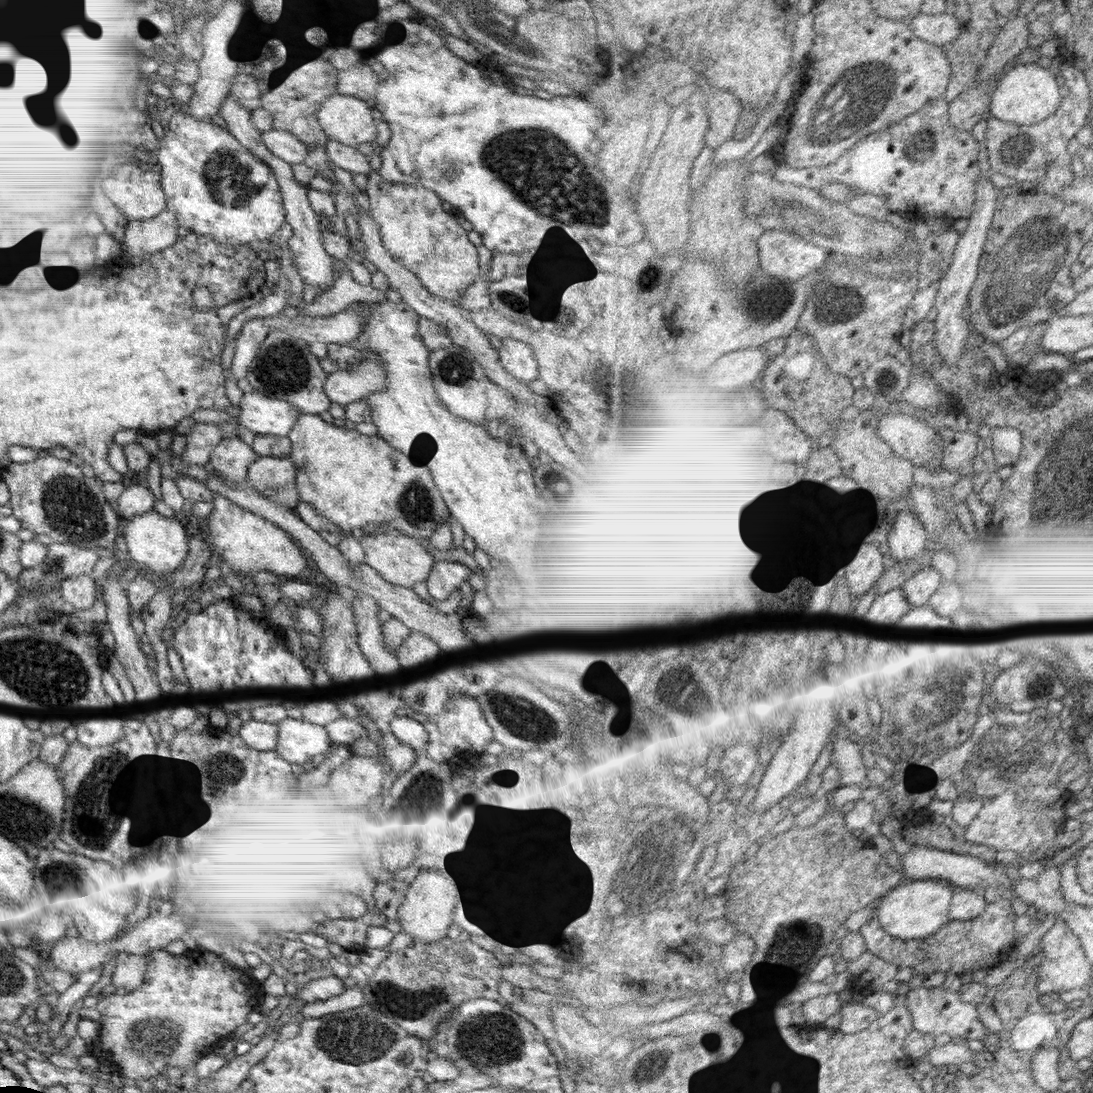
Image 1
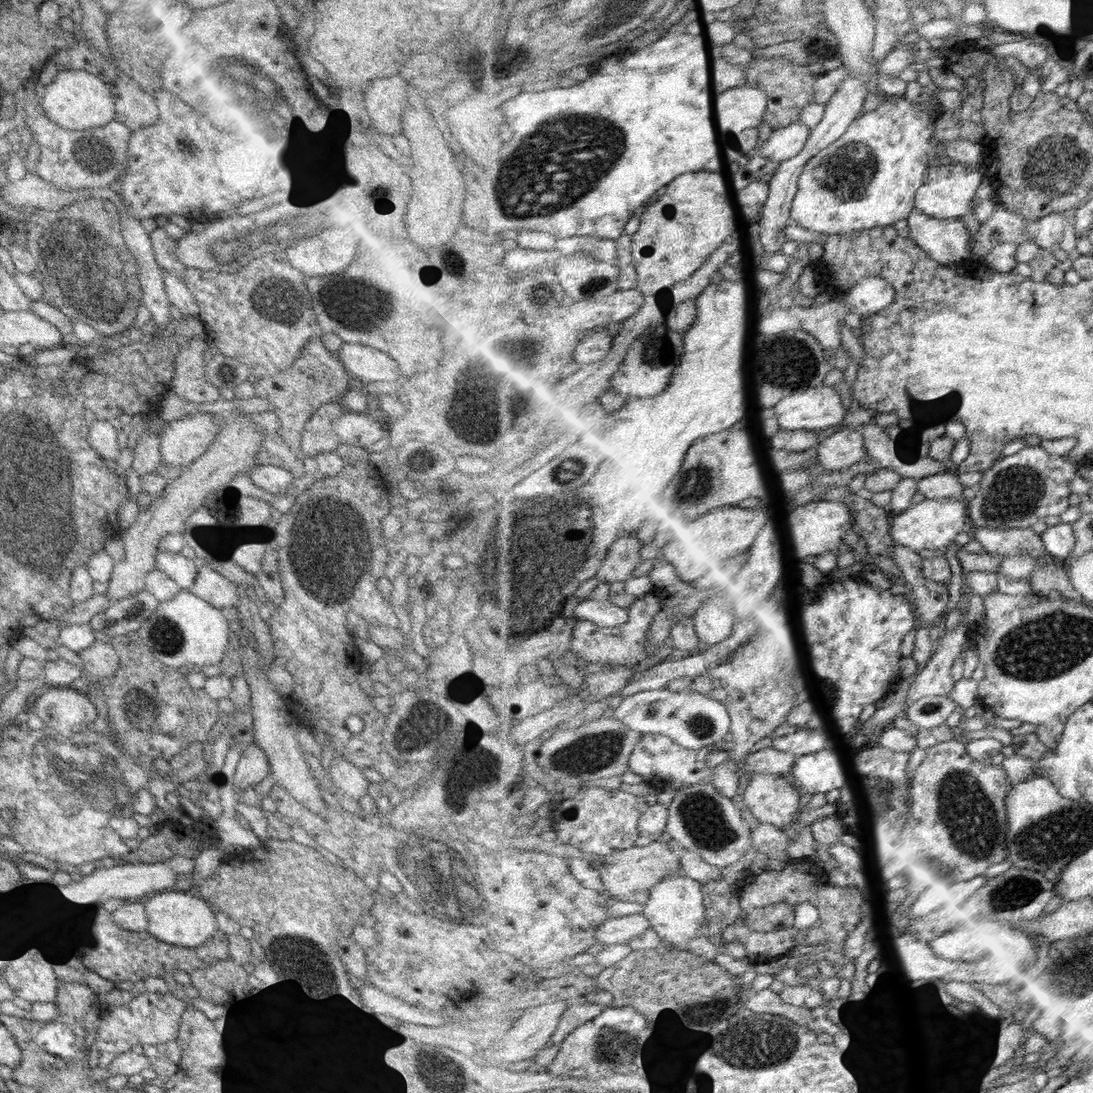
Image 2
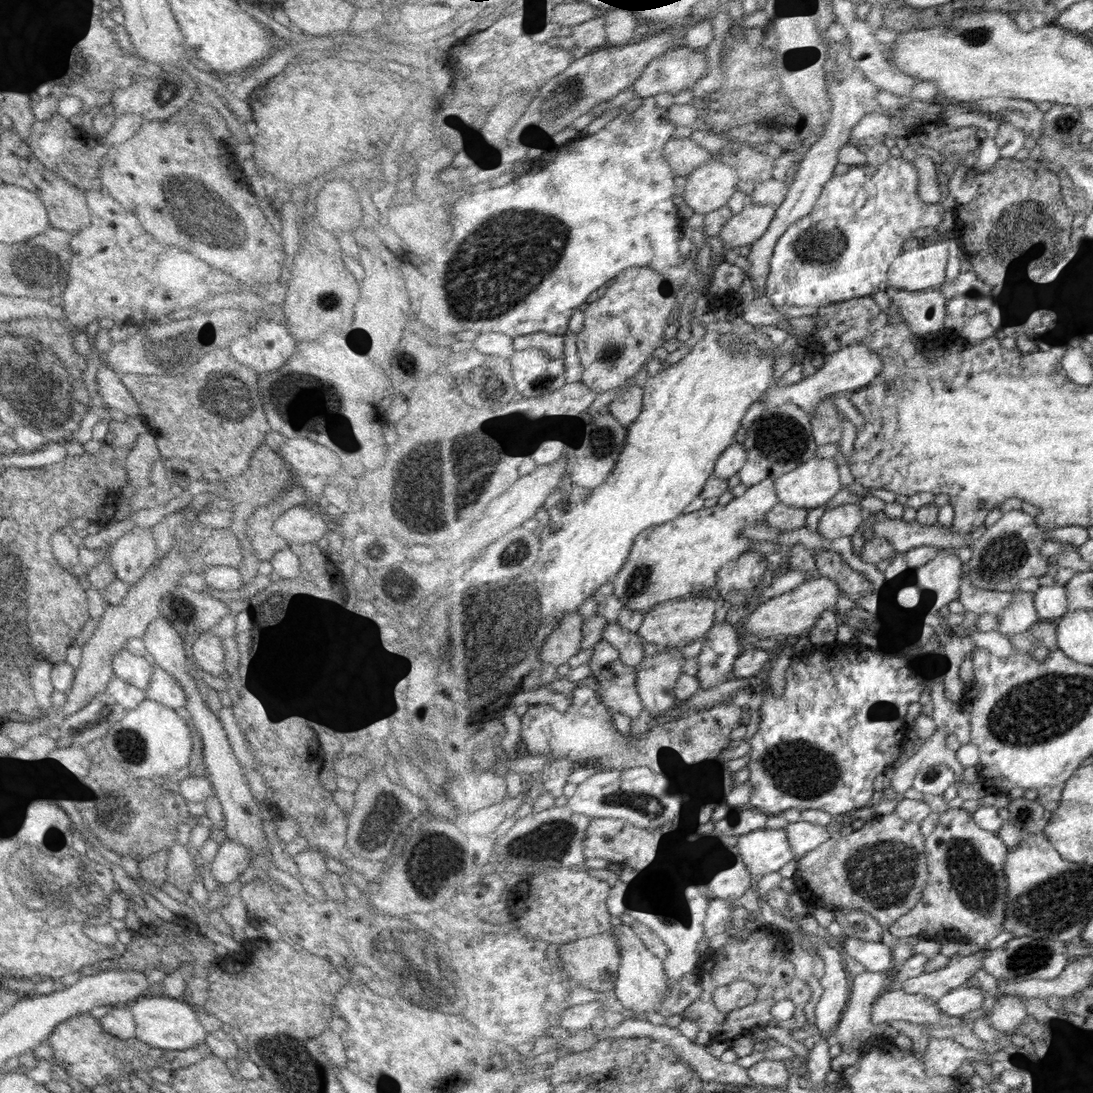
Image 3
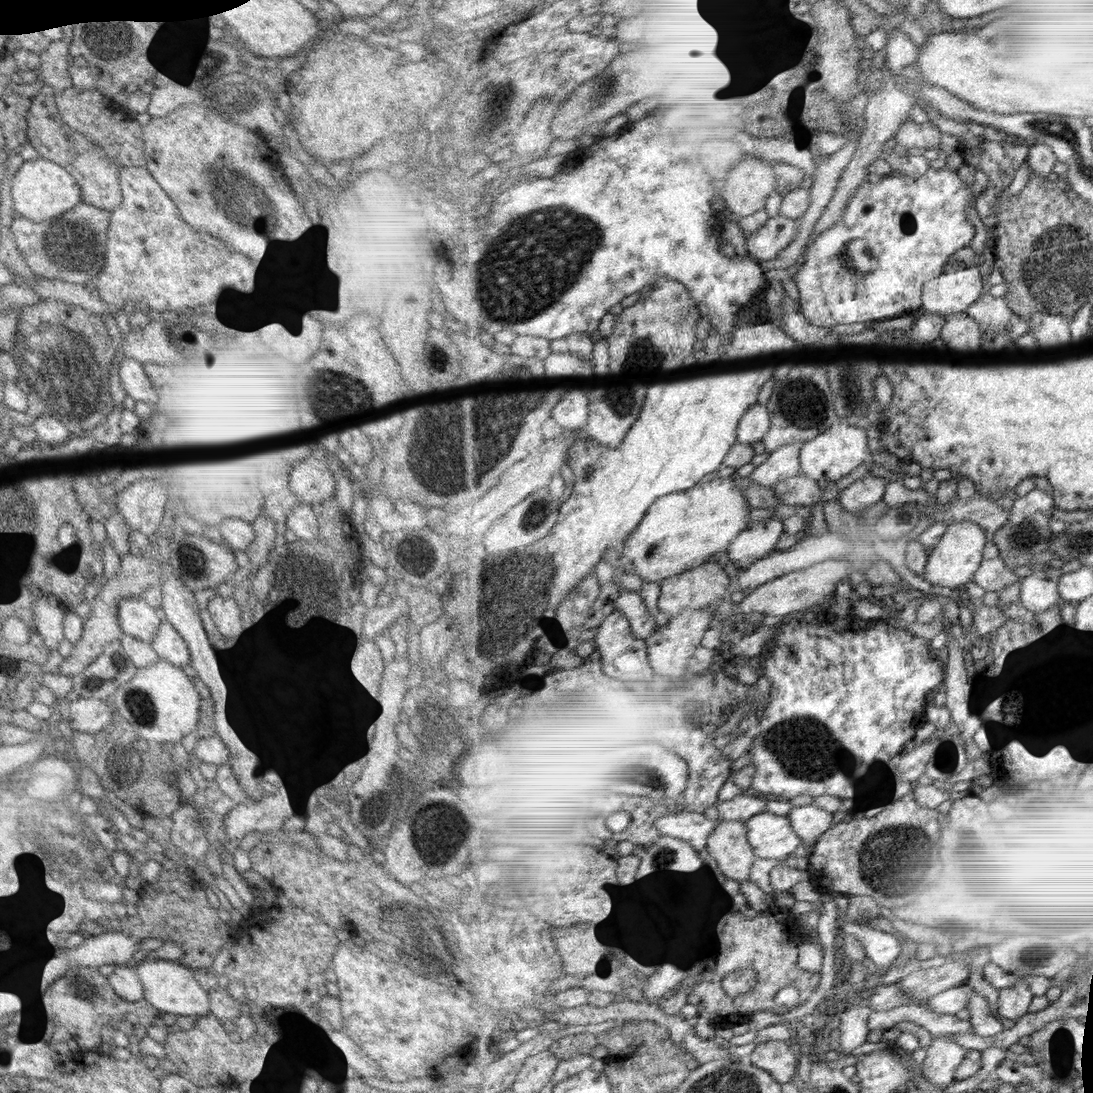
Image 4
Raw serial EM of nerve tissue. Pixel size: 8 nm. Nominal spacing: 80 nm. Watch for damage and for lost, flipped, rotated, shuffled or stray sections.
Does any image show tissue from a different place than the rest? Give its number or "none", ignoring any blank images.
none

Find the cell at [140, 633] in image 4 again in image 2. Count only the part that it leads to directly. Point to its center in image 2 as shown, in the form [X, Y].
[183, 570]

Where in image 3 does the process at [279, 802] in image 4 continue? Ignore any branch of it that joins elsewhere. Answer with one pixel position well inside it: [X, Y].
[231, 861]

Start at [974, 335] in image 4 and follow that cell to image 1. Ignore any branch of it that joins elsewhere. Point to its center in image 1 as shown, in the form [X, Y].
[141, 238]

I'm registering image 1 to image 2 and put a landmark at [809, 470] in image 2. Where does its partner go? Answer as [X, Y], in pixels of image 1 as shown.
[259, 477]

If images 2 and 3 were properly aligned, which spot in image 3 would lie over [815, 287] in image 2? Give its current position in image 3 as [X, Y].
[798, 363]

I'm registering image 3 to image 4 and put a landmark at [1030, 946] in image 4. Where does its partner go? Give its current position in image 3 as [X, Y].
[1024, 951]

